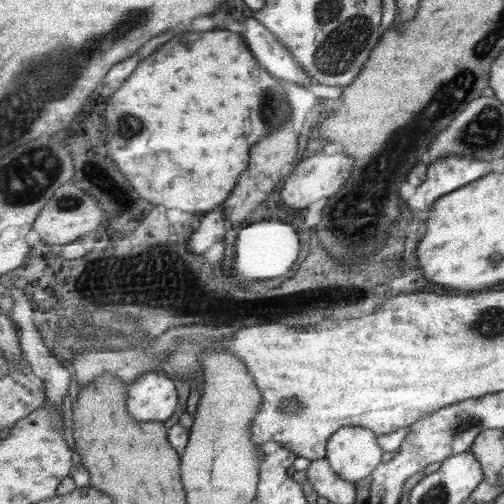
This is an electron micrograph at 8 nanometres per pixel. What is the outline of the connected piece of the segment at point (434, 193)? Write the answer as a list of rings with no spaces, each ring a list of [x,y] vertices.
[[[444,156],[428,165],[427,180],[406,201],[408,209],[429,214],[437,199],[482,179],[487,173],[491,172],[486,168],[486,160],[475,160],[471,156]]]

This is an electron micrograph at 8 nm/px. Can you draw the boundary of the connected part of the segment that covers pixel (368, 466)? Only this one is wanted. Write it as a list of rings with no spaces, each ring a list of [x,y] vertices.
[[[349,425],[329,439],[327,456],[335,472],[352,483],[371,477],[383,463],[384,452],[370,428]]]

